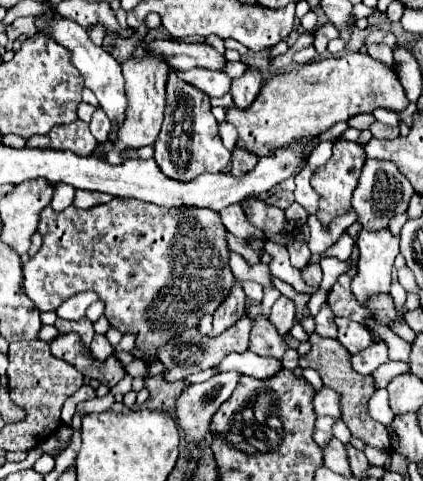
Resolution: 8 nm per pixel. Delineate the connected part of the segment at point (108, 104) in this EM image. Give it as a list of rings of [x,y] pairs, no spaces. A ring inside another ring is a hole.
[[[37,16],[35,18],[35,26],[37,26],[39,32],[49,34],[53,40],[57,40],[67,50],[71,50],[71,62],[75,64],[75,68],[85,78],[85,86],[89,90],[93,90],[93,94],[99,100],[99,106],[103,108],[103,112],[113,122],[113,130],[111,130],[109,140],[115,142],[117,132],[119,132],[119,126],[123,126],[123,122],[127,118],[127,94],[125,94],[125,82],[123,82],[123,74],[121,74],[121,64],[111,54],[107,54],[101,46],[95,46],[89,40],[85,28],[79,26],[77,22],[71,22],[71,20],[55,20],[55,18],[45,20],[45,16]]]

